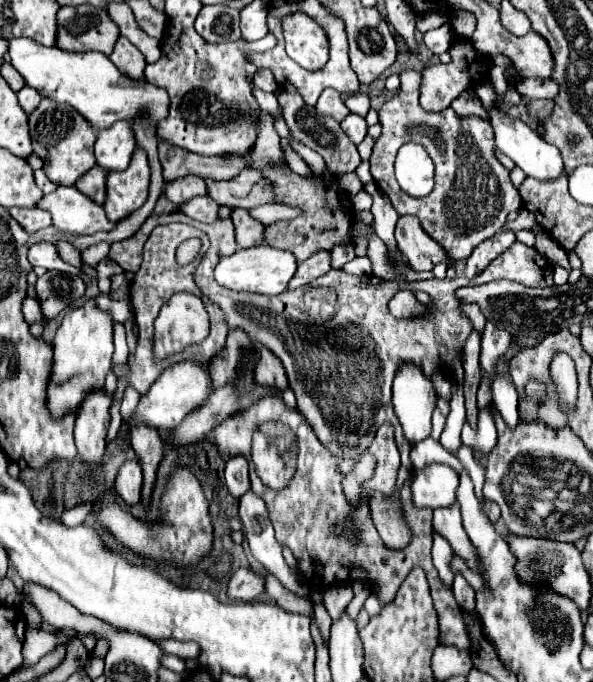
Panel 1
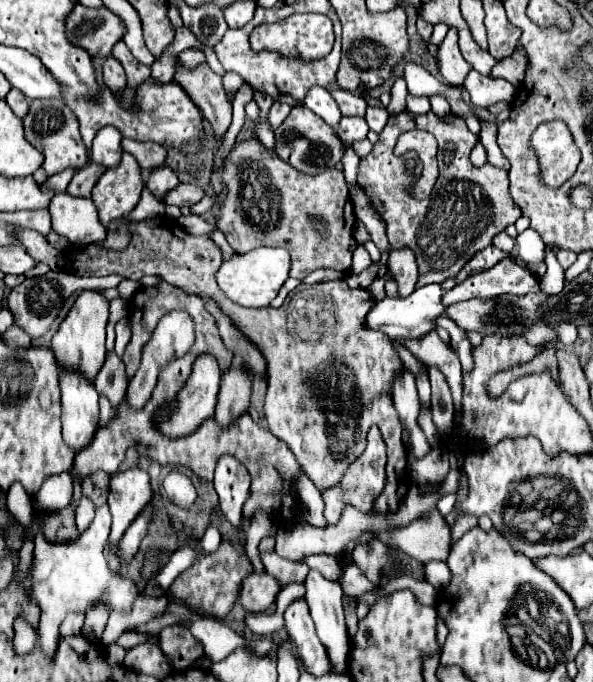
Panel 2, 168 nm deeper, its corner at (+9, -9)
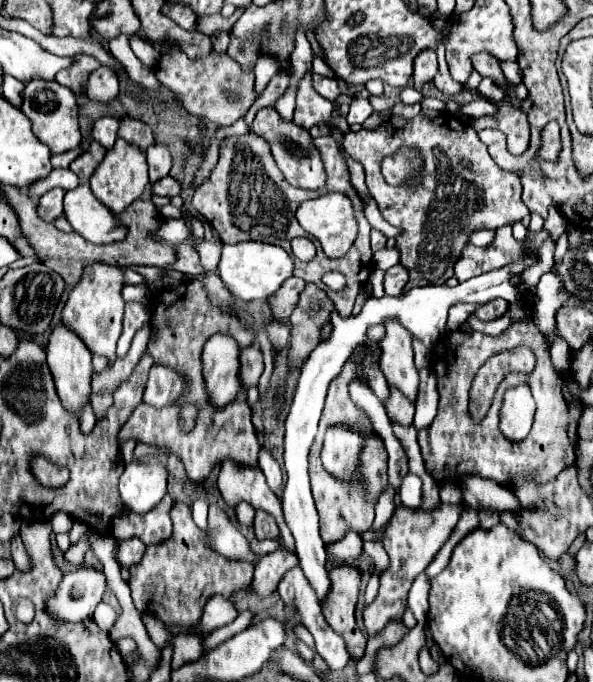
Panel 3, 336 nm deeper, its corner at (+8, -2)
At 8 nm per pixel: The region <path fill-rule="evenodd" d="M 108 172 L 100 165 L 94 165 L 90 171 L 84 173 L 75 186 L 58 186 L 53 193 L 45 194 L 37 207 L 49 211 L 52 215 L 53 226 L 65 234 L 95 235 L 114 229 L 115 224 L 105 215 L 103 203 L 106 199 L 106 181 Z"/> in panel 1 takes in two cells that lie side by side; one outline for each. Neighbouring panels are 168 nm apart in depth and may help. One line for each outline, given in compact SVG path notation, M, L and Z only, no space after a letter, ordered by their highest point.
M94 165L90 171L84 173L81 179L75 183L75 187L84 193L86 197L103 205L106 199L106 181L108 172L100 165Z
M58 186L53 193L45 194L42 200L37 203L37 207L49 211L49 214L52 215L53 226L65 234L89 236L99 232L110 231L115 226L106 217L104 206L86 197L75 186Z

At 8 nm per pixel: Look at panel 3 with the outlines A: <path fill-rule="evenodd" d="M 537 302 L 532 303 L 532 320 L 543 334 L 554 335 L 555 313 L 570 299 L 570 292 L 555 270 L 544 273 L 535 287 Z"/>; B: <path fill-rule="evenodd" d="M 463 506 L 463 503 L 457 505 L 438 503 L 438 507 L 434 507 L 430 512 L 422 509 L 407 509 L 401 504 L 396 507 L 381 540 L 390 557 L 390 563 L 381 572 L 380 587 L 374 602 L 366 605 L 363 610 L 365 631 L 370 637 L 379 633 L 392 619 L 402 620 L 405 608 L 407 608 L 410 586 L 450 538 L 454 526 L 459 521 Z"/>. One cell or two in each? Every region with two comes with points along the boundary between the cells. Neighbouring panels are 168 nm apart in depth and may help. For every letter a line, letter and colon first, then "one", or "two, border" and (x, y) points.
A: one
B: one

